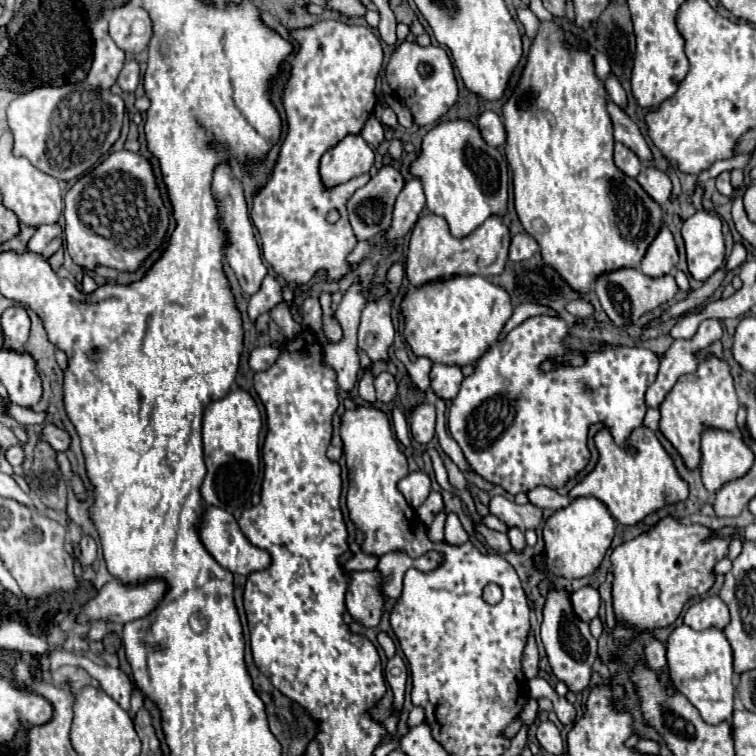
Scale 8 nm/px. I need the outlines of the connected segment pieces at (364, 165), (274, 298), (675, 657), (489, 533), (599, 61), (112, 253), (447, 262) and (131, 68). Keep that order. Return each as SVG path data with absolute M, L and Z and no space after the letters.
M346 135L340 143L328 149L320 161L324 183L338 185L356 175L370 171L374 163L374 149L358 135Z
M266 275L258 287L258 291L252 295L250 305L248 305L248 315L252 321L256 321L258 315L262 313L270 313L272 307L280 305L284 301L282 297L282 289L280 283L274 275Z
M680 625L668 637L666 657L668 657L670 677L676 689L688 697L688 701L700 711L706 723L722 723L732 719L732 713L734 713L732 647L722 631L718 629L694 631L688 625Z
M474 523L472 527L474 527L474 531L478 531L482 537L486 537L488 547L492 547L494 551L498 551L498 553L508 553L508 551L510 551L510 543L508 543L508 537L506 537L504 533L492 531L492 529L488 529L488 527L482 525L482 523Z
M592 46L588 47L589 52L593 56L594 60L594 68L596 75L604 81L606 79L608 73L611 72L610 62L607 57L594 49Z
M126 149L110 153L98 167L94 167L90 173L82 175L74 183L74 187L64 197L64 217L66 249L76 265L80 265L86 271L94 271L94 267L104 265L122 273L138 271L154 251L160 251L164 247L172 221L170 203L162 195L154 179L152 163L140 153L132 153Z
M422 215L418 217L410 247L406 255L406 275L412 289L422 287L430 281L450 279L456 275L482 275L482 277L494 277L504 271L504 265L508 261L508 247L510 247L510 231L498 217L486 219L470 237L464 237L462 241L452 237L448 231L448 225L438 215Z
M130 59L124 63L122 71L120 71L120 77L118 77L118 83L122 87L122 91L136 91L138 83L140 83L140 65L136 63L136 59Z

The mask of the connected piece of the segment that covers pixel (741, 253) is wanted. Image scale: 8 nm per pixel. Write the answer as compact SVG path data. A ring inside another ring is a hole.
M734 243L734 249L732 249L732 255L728 257L726 269L730 271L734 267L740 267L744 261L746 261L746 247L742 243Z

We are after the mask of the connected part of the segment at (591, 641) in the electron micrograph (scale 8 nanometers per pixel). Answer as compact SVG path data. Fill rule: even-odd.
M560 589L560 591L548 593L546 605L544 605L544 621L542 621L540 637L546 647L546 655L548 655L548 661L550 661L554 675L558 679L562 679L572 691L582 691L590 681L592 663L598 657L598 651L596 651L598 641L592 637L588 623L582 623L574 615L568 591Z

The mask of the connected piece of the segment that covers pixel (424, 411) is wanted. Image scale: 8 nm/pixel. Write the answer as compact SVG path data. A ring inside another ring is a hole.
M432 403L418 405L410 415L410 429L416 443L428 443L434 437L436 425L436 411Z

